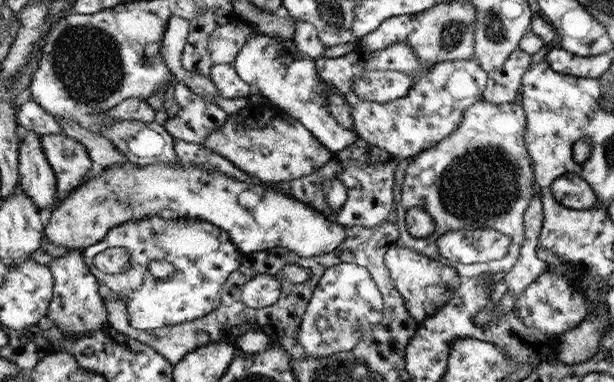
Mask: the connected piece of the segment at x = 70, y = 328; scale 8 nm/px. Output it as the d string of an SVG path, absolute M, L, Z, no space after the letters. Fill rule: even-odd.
M70 249L65 256L54 258L50 262L54 276L54 299L49 307L49 319L59 324L67 335L87 335L92 330L101 329L108 324L108 312L105 300L98 294L99 282L86 264L86 249Z

